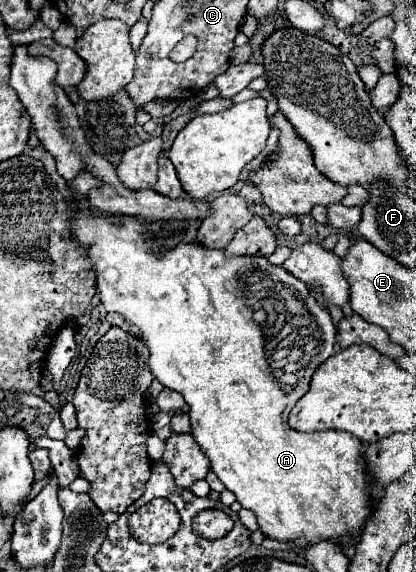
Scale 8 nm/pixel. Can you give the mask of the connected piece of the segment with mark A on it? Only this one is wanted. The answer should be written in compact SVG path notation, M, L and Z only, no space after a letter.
M89 172L79 174L73 180L71 192L77 202L75 218L73 218L73 236L81 240L81 244L89 244L89 260L93 262L95 274L97 274L97 288L101 296L101 304L105 306L107 312L117 312L125 316L133 326L137 326L143 334L143 342L151 350L149 356L149 370L153 376L167 388L177 390L183 394L185 402L189 404L189 420L193 426L193 438L201 446L201 450L207 454L211 460L211 470L217 474L217 478L225 484L227 490L231 490L237 500L241 502L243 508L251 510L257 516L259 530L263 536L279 540L279 542L291 542L295 544L295 550L305 552L311 544L317 544L321 540L329 540L333 544L341 544L343 536L357 536L363 532L367 520L373 514L373 502L369 500L369 476L365 476L365 458L361 456L361 446L363 442L357 440L357 436L337 432L337 430L327 430L327 432L297 432L291 430L287 424L289 412L296 402L309 390L309 382L313 372L321 362L325 362L333 352L335 352L335 326L331 322L331 316L325 308L321 308L309 294L307 284L297 280L293 274L285 272L281 266L273 266L267 262L263 256L241 256L241 258L227 258L223 250L211 250L201 244L181 244L175 250L165 250L165 248L151 248L151 236L145 226L145 222L137 218L123 216L123 224L117 226L109 220L103 220L103 212L89 208L89 202L85 200L85 194L97 186L97 178L91 176Z

